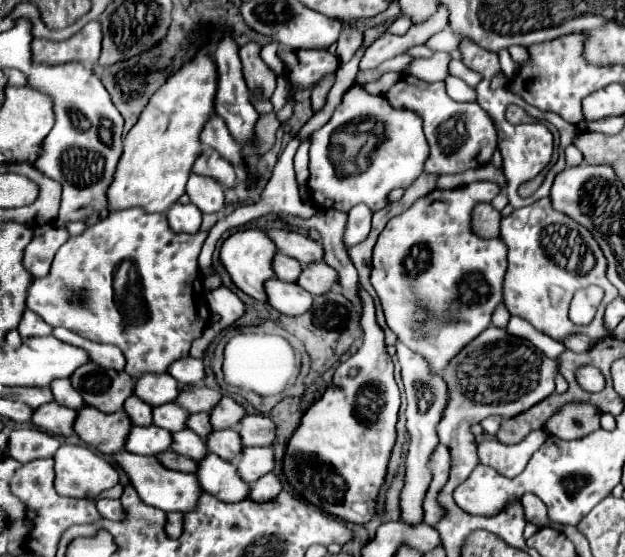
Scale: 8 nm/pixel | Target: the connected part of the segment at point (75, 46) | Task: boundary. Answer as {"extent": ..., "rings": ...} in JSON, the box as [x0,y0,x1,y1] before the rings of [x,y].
{"extent":[31,22,101,66],"rings":[[[89,22],[79,30],[75,36],[63,40],[63,42],[51,42],[51,40],[33,40],[31,44],[33,58],[41,64],[63,64],[63,62],[81,62],[93,66],[101,52],[101,24]]]}

